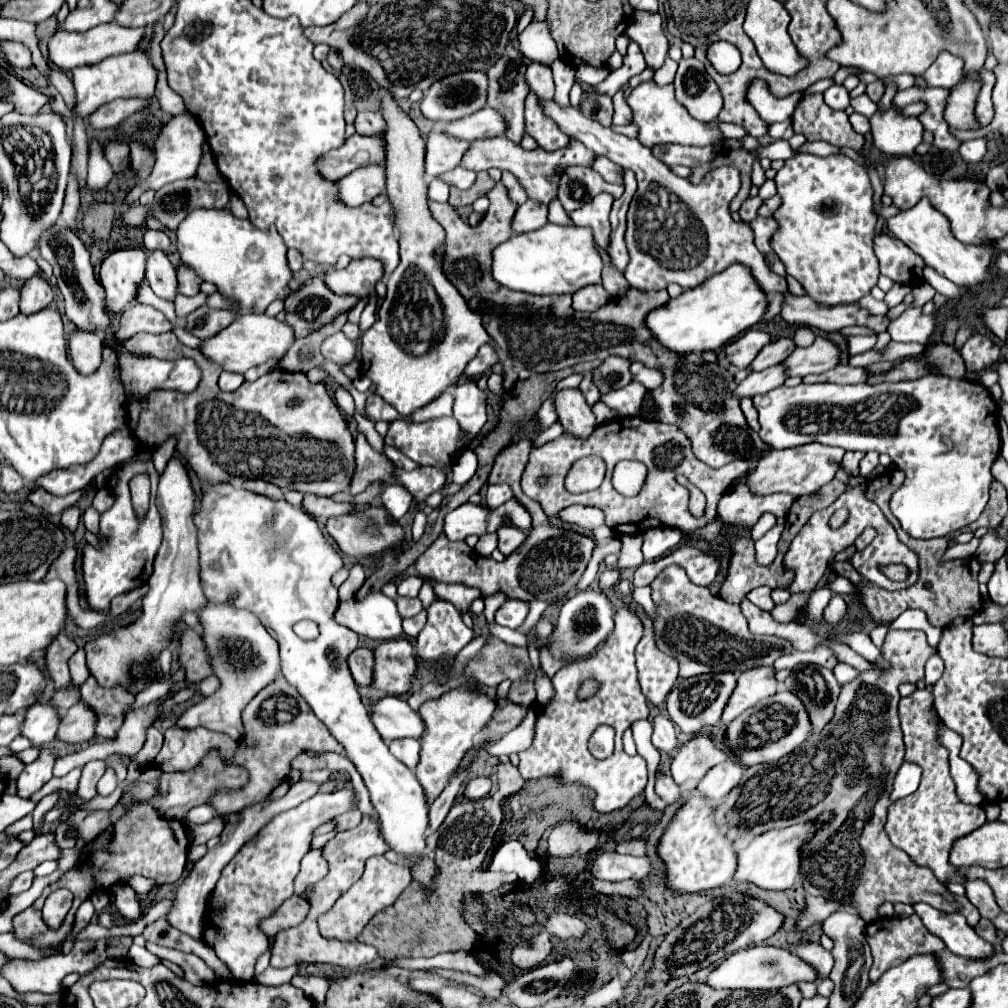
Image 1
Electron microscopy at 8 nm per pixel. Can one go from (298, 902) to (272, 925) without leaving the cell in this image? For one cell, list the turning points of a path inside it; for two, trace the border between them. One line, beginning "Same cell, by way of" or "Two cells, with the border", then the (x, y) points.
Same cell, by way of (289, 917)

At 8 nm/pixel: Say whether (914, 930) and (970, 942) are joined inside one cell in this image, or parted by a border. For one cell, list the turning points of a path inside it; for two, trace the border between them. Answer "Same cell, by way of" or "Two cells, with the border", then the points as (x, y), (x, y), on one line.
Two cells, with the border (915, 914), (920, 917), (924, 927), (930, 933), (933, 933), (945, 943), (946, 949)

